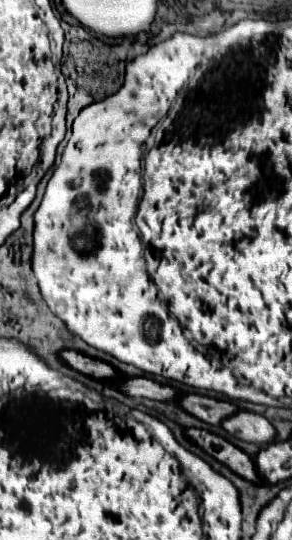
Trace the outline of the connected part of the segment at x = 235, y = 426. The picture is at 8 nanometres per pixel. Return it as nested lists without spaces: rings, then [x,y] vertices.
[[[237,411],[231,417],[223,419],[221,427],[235,439],[239,441],[247,441],[247,443],[271,443],[275,437],[275,429],[273,425],[257,413],[251,411]]]

